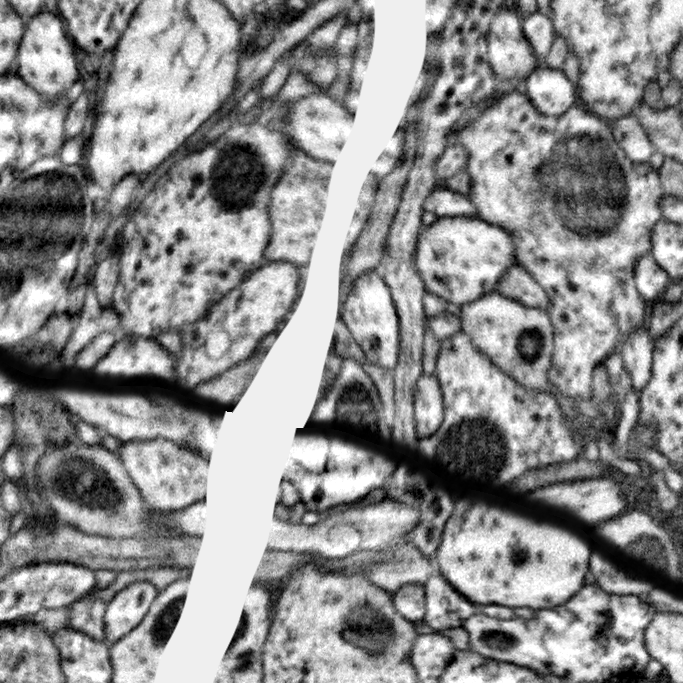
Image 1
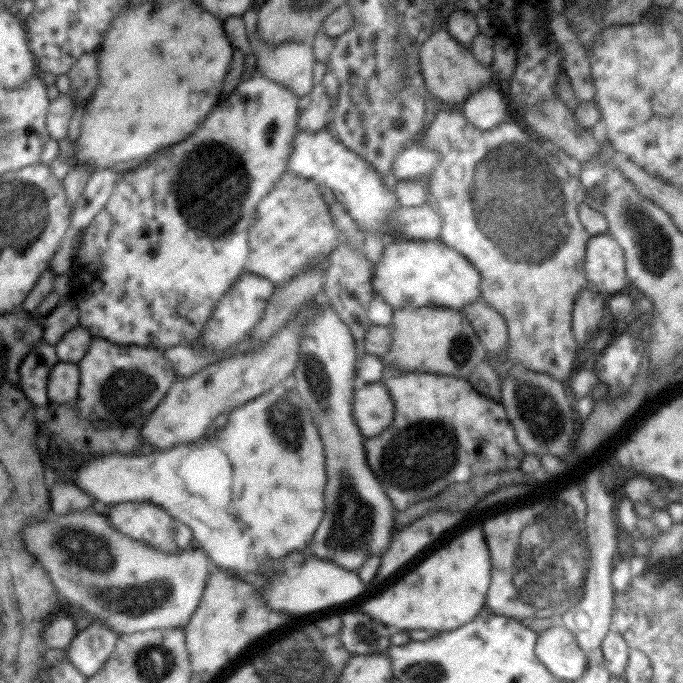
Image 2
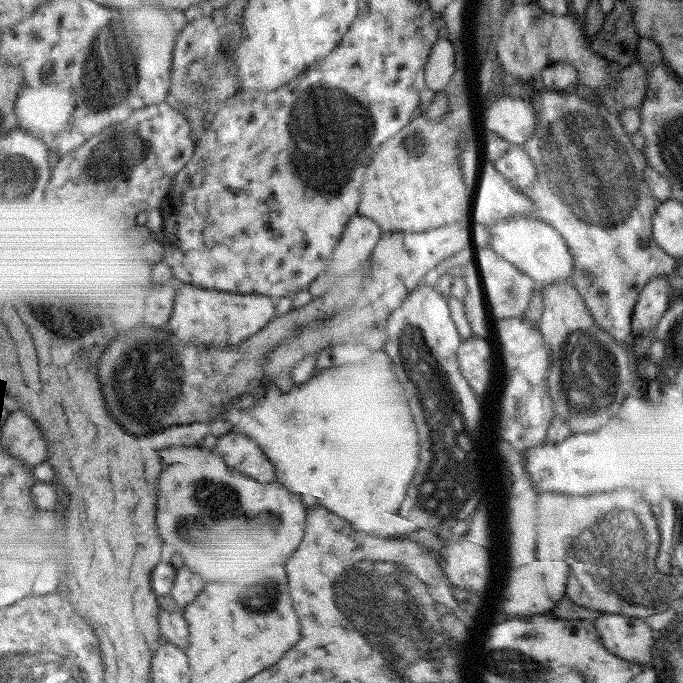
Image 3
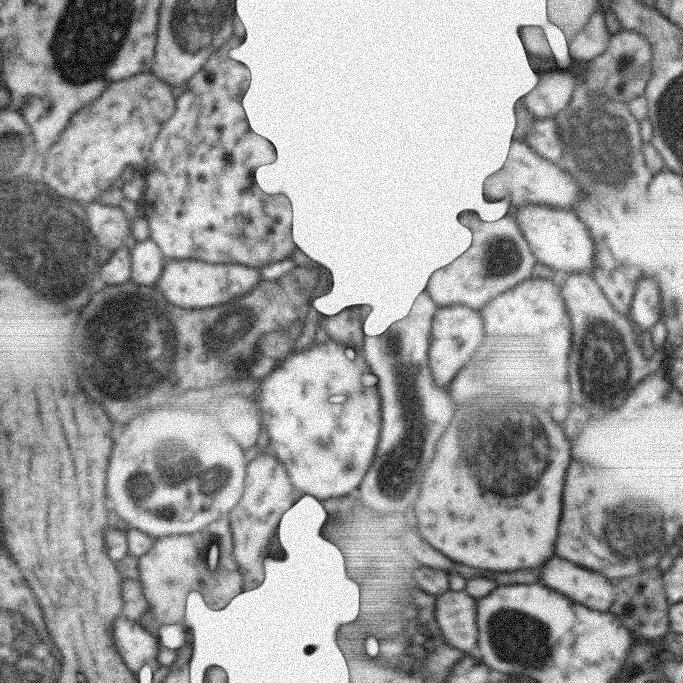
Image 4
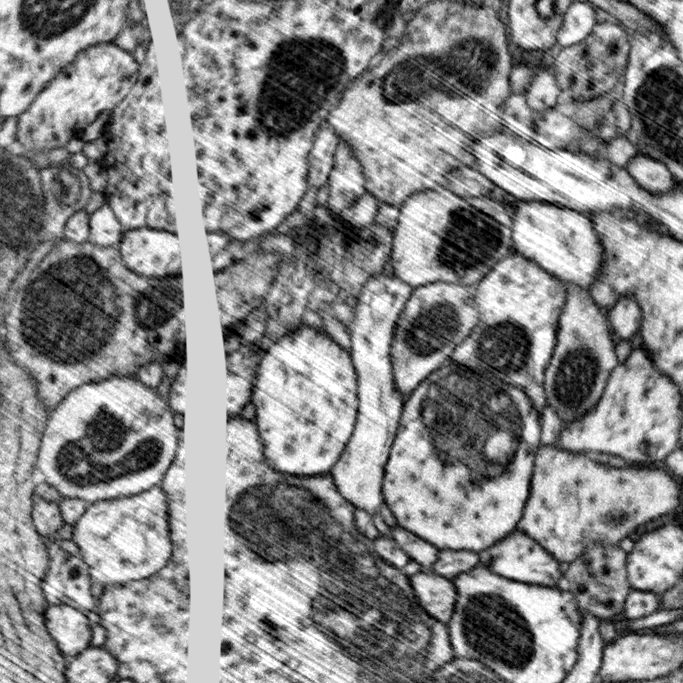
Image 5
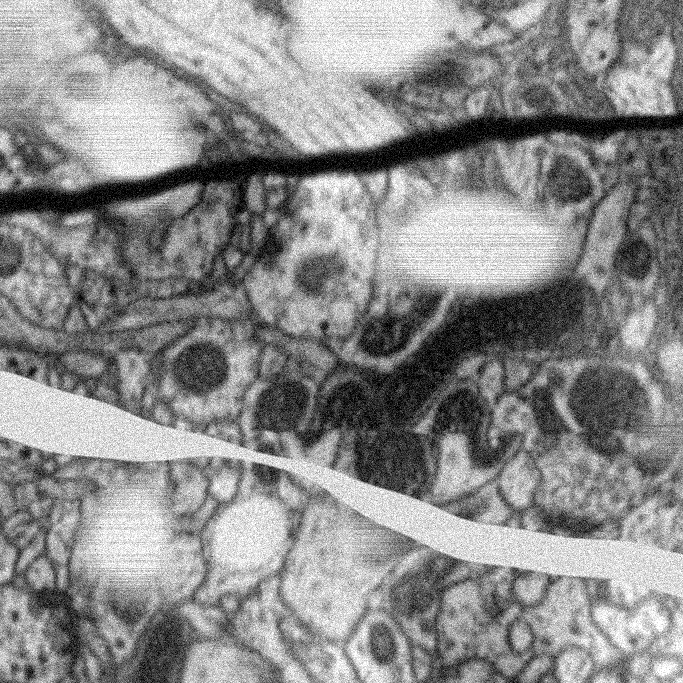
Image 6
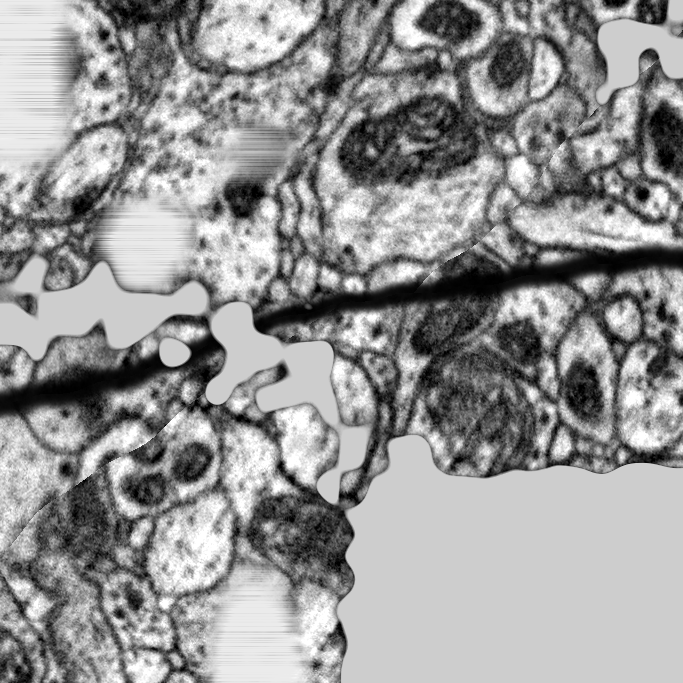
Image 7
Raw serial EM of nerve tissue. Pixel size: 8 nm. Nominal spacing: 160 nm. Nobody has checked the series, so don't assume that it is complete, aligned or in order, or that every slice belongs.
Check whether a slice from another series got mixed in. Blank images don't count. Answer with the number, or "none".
6

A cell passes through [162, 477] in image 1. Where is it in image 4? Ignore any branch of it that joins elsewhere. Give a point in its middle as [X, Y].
[242, 419]

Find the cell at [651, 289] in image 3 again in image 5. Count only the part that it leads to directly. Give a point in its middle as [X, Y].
[625, 317]

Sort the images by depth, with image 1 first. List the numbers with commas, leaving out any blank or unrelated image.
1, 2, 3, 4, 5, 7

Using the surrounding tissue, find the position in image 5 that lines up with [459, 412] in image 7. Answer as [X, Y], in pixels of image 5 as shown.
[447, 412]

